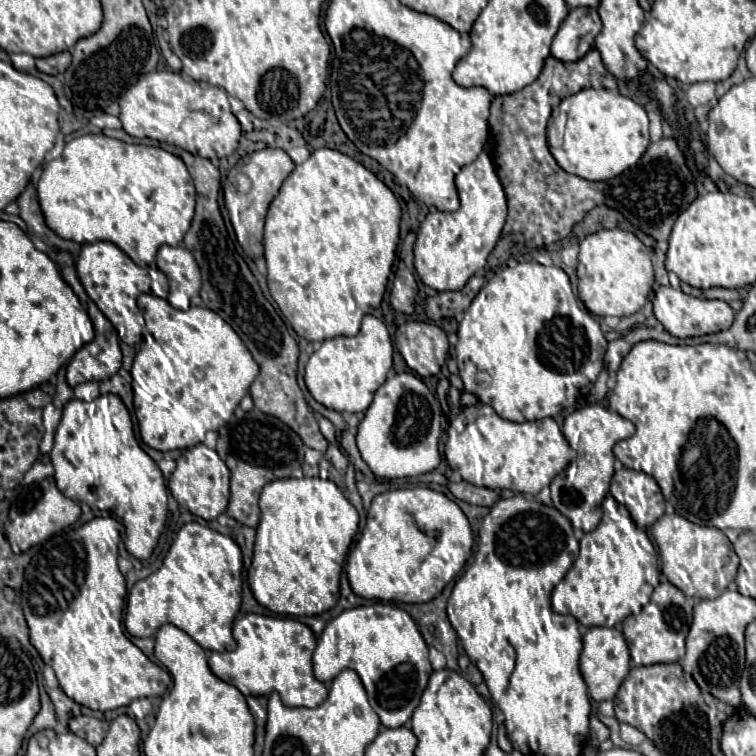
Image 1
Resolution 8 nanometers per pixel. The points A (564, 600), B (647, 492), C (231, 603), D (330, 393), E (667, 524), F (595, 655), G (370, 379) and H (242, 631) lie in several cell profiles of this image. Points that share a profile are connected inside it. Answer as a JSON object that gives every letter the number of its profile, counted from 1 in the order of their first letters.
{"A":1,"B":2,"C":3,"D":4,"E":5,"F":6,"G":4,"H":7}

